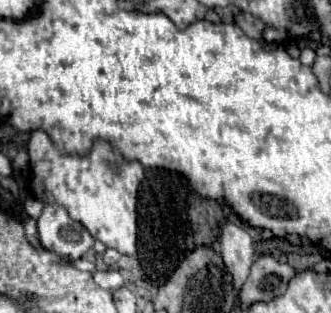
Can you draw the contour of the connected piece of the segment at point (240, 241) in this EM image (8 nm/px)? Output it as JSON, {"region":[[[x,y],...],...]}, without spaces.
{"region":[[[225,219],[221,223],[219,241],[221,241],[221,257],[229,273],[233,275],[235,289],[239,291],[243,281],[249,275],[249,265],[253,263],[253,257],[255,257],[251,235],[231,219]]]}

